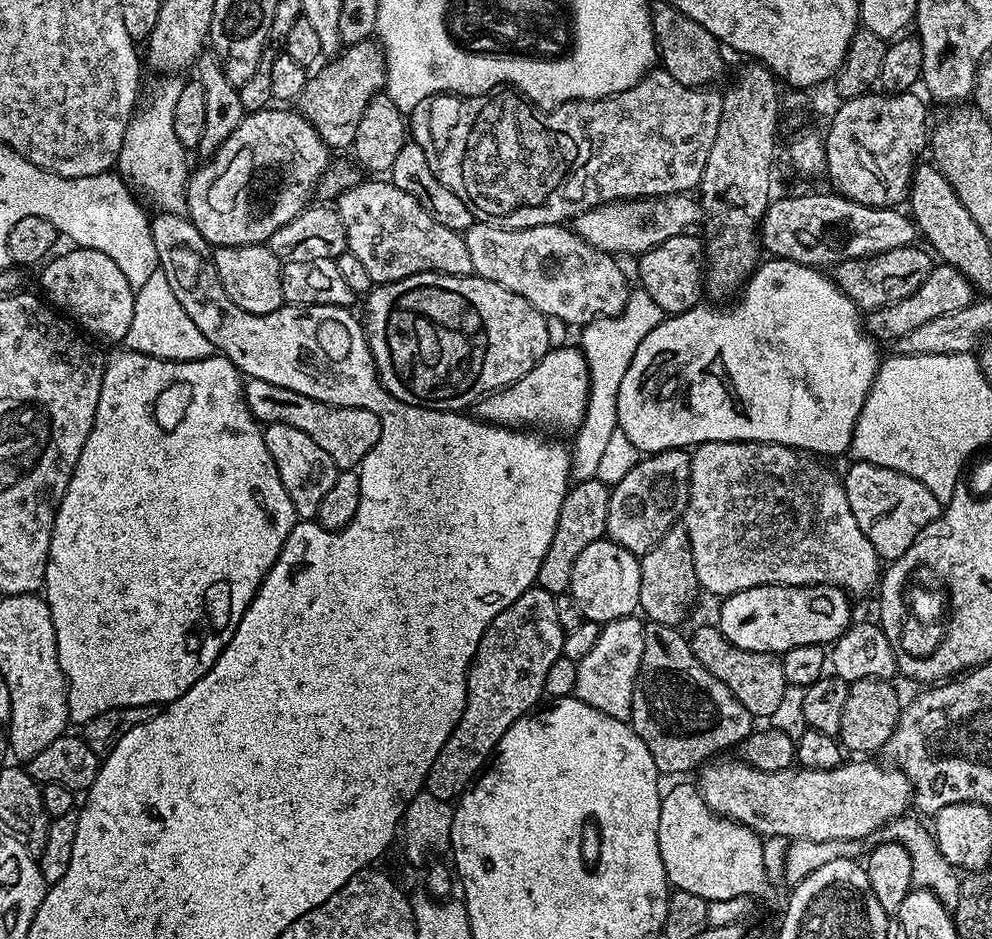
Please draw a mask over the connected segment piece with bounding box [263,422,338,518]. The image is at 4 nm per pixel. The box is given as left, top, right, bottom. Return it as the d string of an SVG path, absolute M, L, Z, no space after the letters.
M272 422L263 429L264 441L270 450L278 466L278 472L282 478L282 484L292 498L296 507L296 515L300 518L312 518L319 513L320 503L326 494L330 494L330 488L334 486L338 469L332 461L332 456L310 438L302 430L298 430L290 424Z

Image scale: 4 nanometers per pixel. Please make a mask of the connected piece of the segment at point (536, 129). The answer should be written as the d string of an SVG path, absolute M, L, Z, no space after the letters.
M508 86L484 92L480 97L484 102L478 102L478 112L468 128L460 160L465 197L476 203L475 208L488 208L488 204L496 204L496 212L508 212L508 208L516 208L516 204L544 200L544 124L535 116L537 113L533 105L519 91Z

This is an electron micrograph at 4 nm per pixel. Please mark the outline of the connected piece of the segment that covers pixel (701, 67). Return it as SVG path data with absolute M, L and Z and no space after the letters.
M668 2L652 8L652 29L656 35L656 47L663 71L673 80L677 80L682 86L697 90L715 85L712 83L724 72L724 56L720 53L720 41L714 34L710 34L710 30L706 30Z

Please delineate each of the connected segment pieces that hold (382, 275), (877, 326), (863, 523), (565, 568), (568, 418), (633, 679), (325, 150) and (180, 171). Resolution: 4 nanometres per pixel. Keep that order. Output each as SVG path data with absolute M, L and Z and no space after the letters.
M380 178L372 179L376 180L361 179L340 193L338 211L348 231L348 251L358 254L373 285L389 284L419 272L473 275L470 250L461 233L442 226L406 190L398 190L391 182L383 184Z
M945 262L937 263L932 273L926 278L926 282L918 286L918 290L914 290L909 296L901 297L900 300L885 304L883 308L869 311L866 316L867 331L869 333L872 331L871 335L877 341L895 342L901 336L910 334L912 330L924 326L934 318L954 314L955 311L960 311L973 303L974 296L972 296L971 287L973 288L973 285L968 277L959 268L954 268Z
M853 463L848 478L843 479L850 510L858 518L858 526L874 546L877 557L891 562L899 556L908 556L912 543L942 515L942 502L920 480L895 472L892 468L879 468L877 464Z
M600 478L575 483L564 494L562 510L558 514L558 526L554 530L554 538L550 542L550 550L546 550L546 558L542 558L542 566L538 566L536 584L547 592L564 594L571 589L574 562L578 562L578 554L590 546L590 542L601 539L608 531L608 511L610 510L610 488Z
M553 347L521 380L483 397L474 412L481 421L509 430L549 428L552 432L572 434L587 413L589 377L588 360L579 347Z
M636 614L610 620L603 625L597 635L596 645L576 665L576 699L602 710L602 714L610 714L610 718L626 721L633 719L632 697L638 692L640 663L644 653L644 626L645 621Z
M269 106L260 112L249 112L241 124L237 126L208 162L208 176L220 176L220 180L212 180L204 192L204 200L200 204L214 206L224 204L224 214L228 222L222 222L220 216L216 218L216 210L200 214L200 208L194 206L190 209L190 216L195 221L195 226L207 240L209 245L223 246L234 244L264 244L260 230L256 228L258 222L250 218L240 218L250 212L250 206L240 204L268 204L274 210L272 222L284 224L293 220L305 207L304 199L311 188L317 187L318 181L329 165L330 149L322 137L314 130L313 126L304 116L297 111L283 112L280 106Z
M174 88L162 91L148 111L137 113L129 121L116 163L117 173L129 188L139 195L144 194L154 207L172 212L174 216L181 215L181 211L187 209L187 182L190 178L187 149L184 149L174 131L177 94L178 90Z

